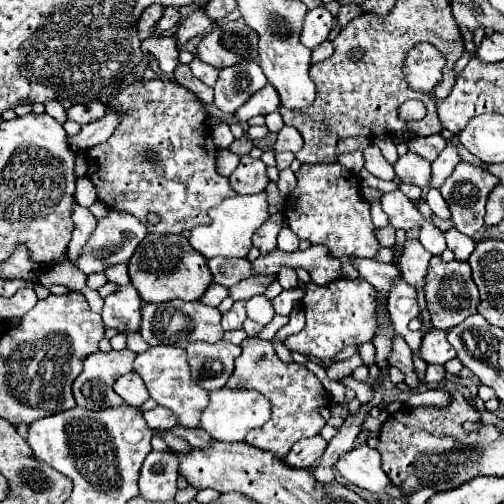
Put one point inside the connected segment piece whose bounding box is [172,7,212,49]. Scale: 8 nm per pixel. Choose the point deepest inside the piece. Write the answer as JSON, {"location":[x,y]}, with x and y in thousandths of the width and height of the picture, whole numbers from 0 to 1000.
{"location":[391,46]}

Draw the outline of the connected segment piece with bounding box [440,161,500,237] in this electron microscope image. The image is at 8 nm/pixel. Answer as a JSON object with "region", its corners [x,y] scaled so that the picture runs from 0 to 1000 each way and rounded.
{"region":[[[913,319],[905,327],[897,347],[873,371],[873,383],[877,383],[877,391],[885,395],[885,403],[897,419],[897,438],[901,438],[905,454],[913,454],[917,462],[937,470],[960,446],[960,407],[964,407],[968,383],[984,367],[992,367],[992,355],[984,355],[984,347],[976,347],[976,343],[952,335],[952,331],[940,331],[929,319]]]}

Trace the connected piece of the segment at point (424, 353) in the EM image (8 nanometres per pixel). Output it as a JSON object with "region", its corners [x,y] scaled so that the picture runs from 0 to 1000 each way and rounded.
{"region":[[[853,657],[837,669],[837,685],[833,685],[833,708],[845,720],[873,720],[881,724],[885,716],[905,708],[905,696],[897,692],[897,685],[885,673],[885,657]]]}

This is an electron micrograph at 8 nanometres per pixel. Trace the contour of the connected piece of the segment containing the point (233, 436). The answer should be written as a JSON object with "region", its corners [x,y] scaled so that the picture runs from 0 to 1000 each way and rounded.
{"region":[[[440,768],[440,772],[429,772],[417,780],[417,804],[401,819],[397,847],[405,855],[413,855],[421,863],[421,871],[429,871],[429,875],[468,879],[468,875],[484,875],[484,867],[496,851],[520,847],[536,831],[536,819],[540,819],[536,800],[520,780],[512,780],[504,772]]]}

